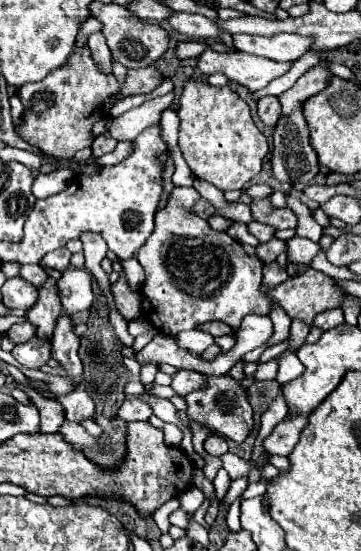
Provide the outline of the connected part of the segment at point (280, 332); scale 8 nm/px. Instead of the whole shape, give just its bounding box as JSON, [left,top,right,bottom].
[267,307,291,347]

